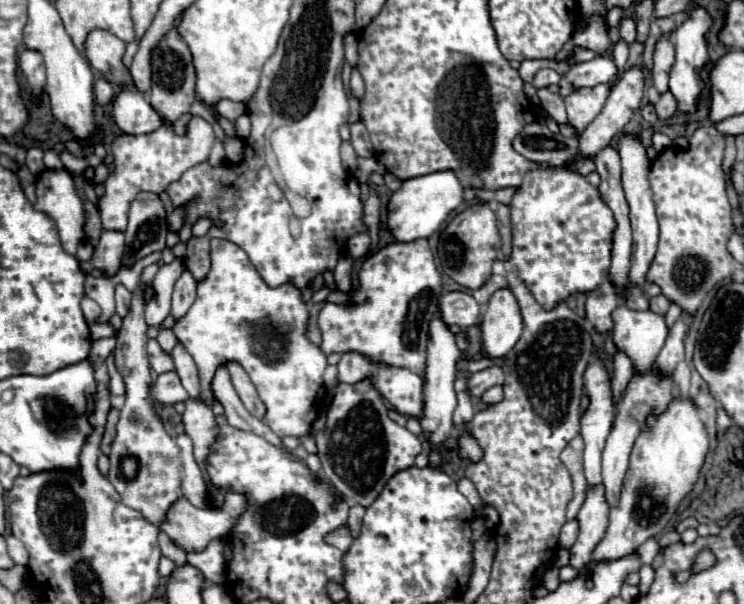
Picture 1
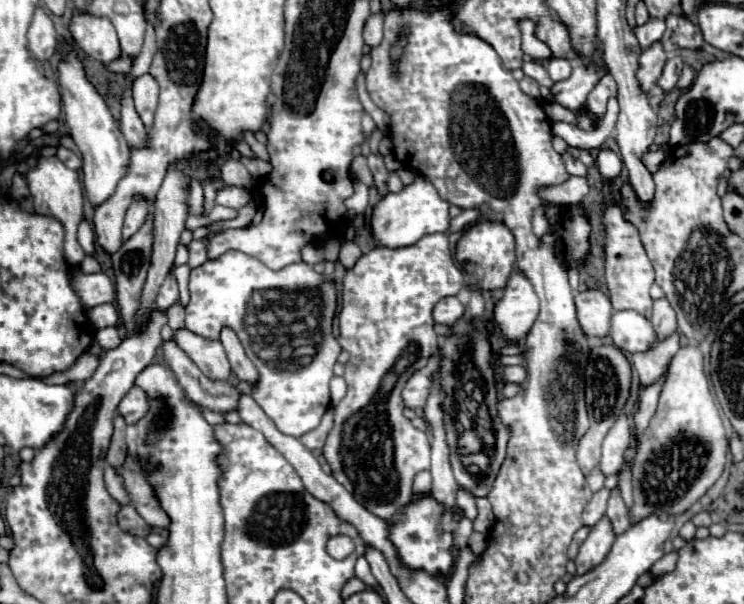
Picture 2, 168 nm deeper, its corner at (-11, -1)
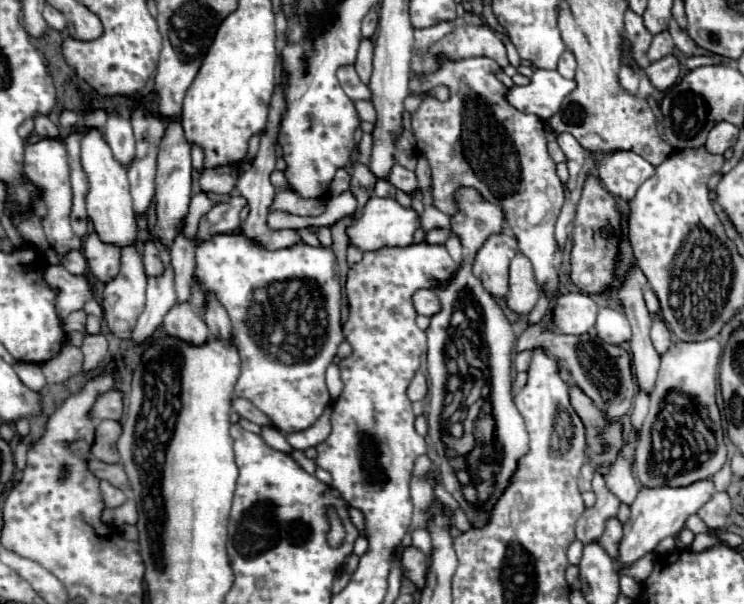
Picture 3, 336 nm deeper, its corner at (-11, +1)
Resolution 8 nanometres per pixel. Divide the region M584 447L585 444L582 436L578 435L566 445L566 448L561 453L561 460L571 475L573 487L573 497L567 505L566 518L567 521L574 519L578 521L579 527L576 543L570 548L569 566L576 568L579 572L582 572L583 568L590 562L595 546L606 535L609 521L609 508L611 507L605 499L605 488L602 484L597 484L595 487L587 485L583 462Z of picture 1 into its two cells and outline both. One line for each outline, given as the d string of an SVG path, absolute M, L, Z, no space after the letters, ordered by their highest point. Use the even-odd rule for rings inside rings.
M582 436L573 438L562 450L561 460L572 479L573 497L567 505L567 521L576 519L577 512L582 507L586 496L587 481L584 474L583 452L585 444Z
M602 484L595 487L587 485L584 503L575 519L578 521L579 533L576 543L570 548L569 566L579 572L590 562L595 546L606 535L610 507L605 499L605 488Z

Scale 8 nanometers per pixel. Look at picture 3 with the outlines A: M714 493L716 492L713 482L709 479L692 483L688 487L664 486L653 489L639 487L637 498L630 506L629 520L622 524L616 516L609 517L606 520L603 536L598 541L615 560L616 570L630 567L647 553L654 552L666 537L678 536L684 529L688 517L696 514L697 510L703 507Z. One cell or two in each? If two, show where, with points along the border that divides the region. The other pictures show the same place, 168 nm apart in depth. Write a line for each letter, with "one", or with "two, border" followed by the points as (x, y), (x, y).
A: two, border (624, 524), (619, 542), (615, 560)

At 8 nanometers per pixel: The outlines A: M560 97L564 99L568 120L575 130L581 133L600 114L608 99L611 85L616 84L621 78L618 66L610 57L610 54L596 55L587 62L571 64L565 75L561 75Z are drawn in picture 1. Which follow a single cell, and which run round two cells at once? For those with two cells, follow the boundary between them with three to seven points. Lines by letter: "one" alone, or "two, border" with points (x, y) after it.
A: two, border (610, 85), (603, 82), (590, 87), (578, 87), (563, 97)

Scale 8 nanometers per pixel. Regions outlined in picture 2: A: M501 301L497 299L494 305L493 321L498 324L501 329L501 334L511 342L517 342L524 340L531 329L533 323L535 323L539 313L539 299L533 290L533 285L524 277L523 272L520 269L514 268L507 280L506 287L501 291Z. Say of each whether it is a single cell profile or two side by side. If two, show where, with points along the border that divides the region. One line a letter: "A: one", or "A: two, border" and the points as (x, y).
A: one

